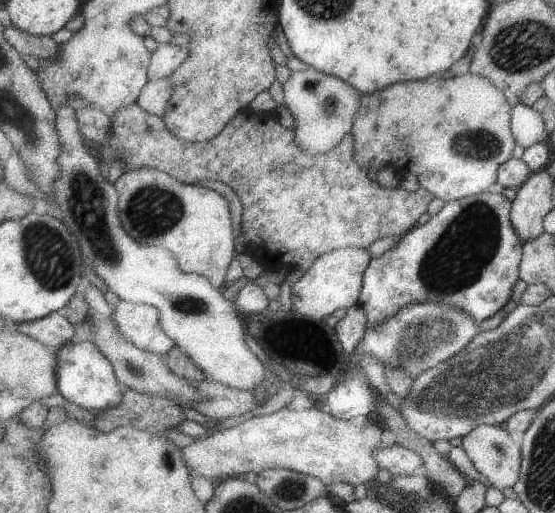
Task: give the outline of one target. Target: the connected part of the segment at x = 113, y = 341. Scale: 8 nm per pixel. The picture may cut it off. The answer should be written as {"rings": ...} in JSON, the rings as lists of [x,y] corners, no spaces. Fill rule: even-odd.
{"rings":[[[92,285],[91,287],[86,292],[90,304],[87,318],[89,338],[112,360],[116,366],[118,379],[125,389],[135,389],[143,391],[145,394],[157,395],[175,401],[181,406],[181,399],[200,399],[202,394],[195,387],[189,385],[185,378],[174,373],[164,356],[137,348],[125,335],[119,332],[114,318],[115,309],[109,306],[109,302],[105,300],[105,294],[99,288],[94,288]]]}

